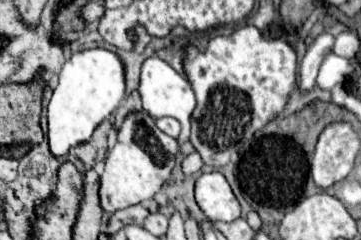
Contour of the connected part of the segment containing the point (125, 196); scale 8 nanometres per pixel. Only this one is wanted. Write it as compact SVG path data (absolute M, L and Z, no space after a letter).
M145 110L129 112L117 130L117 142L113 144L113 148L107 152L105 158L105 170L101 174L101 186L99 186L101 208L107 214L113 214L121 208L153 198L171 176L175 156L177 156L175 138L163 134L155 126L155 120Z

